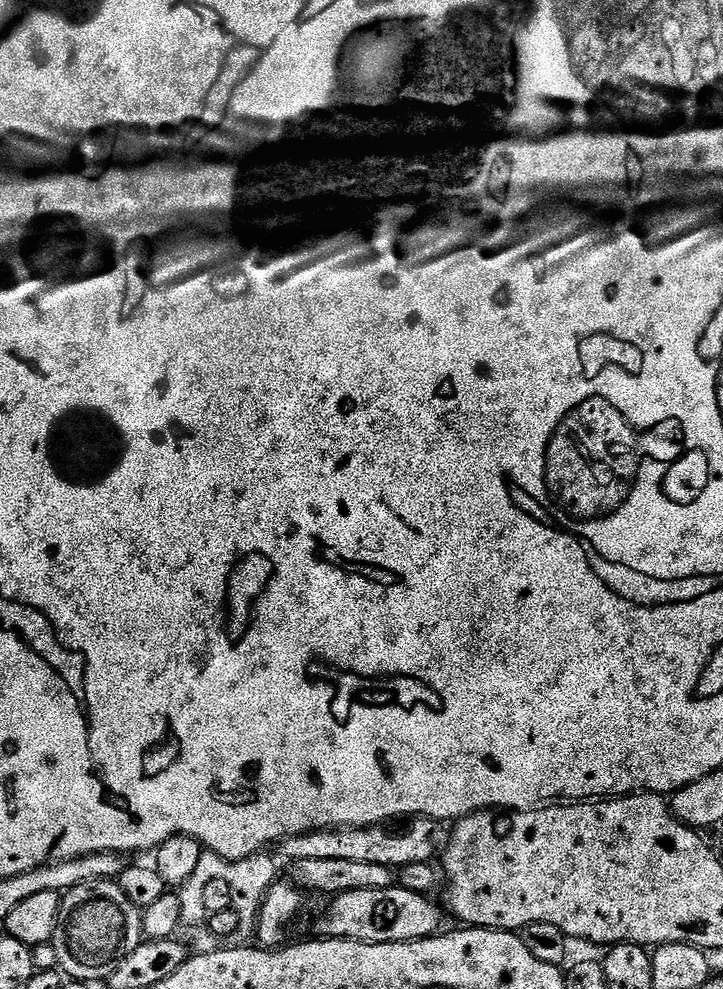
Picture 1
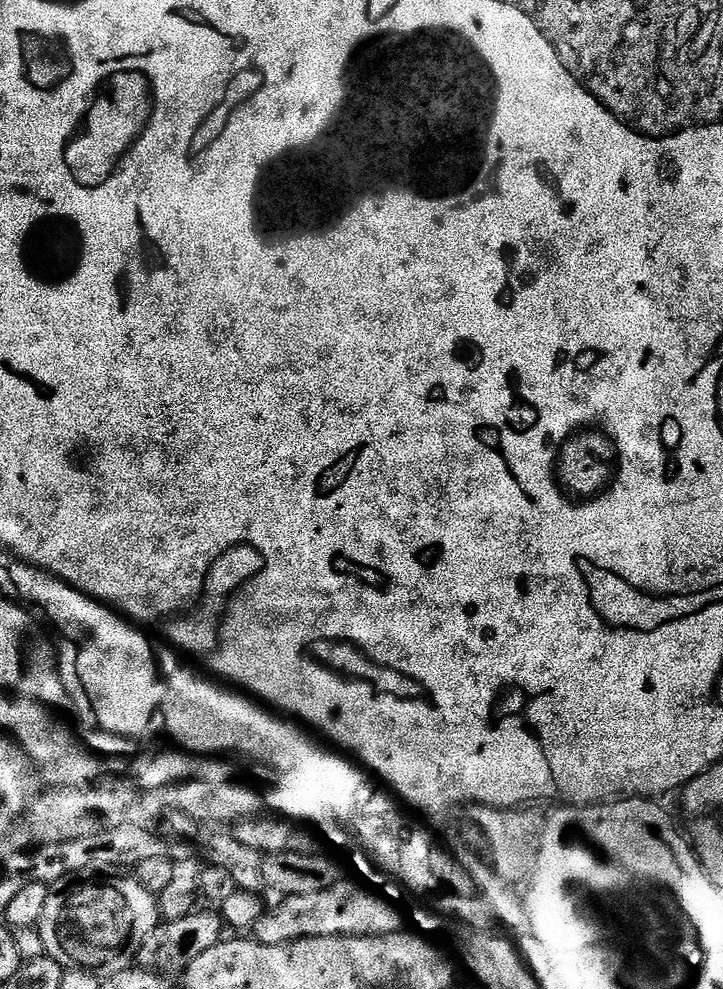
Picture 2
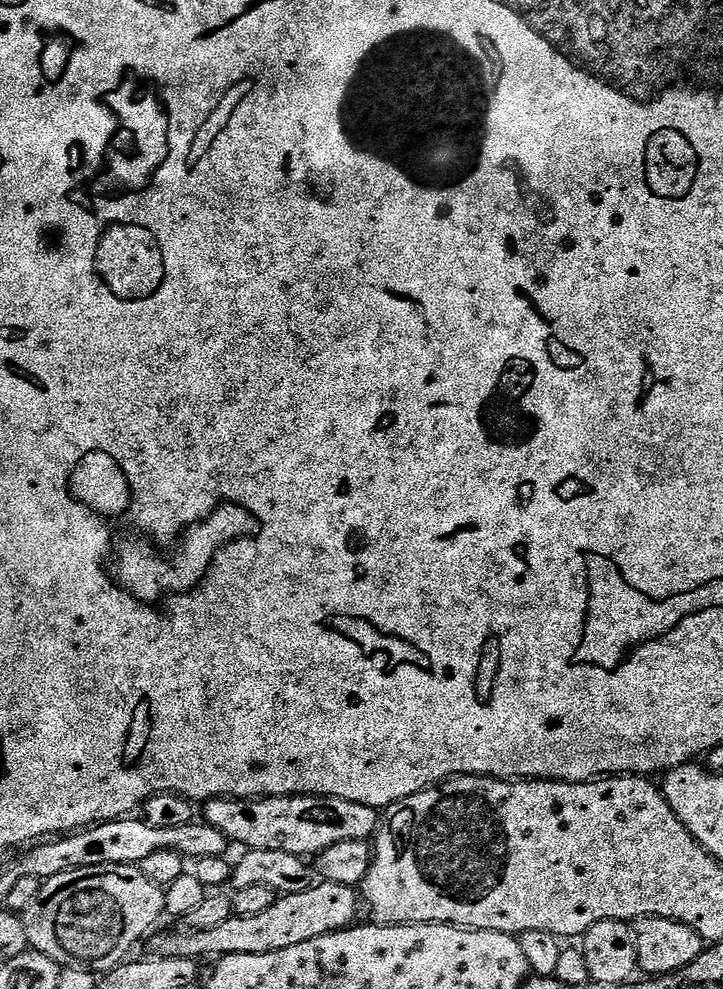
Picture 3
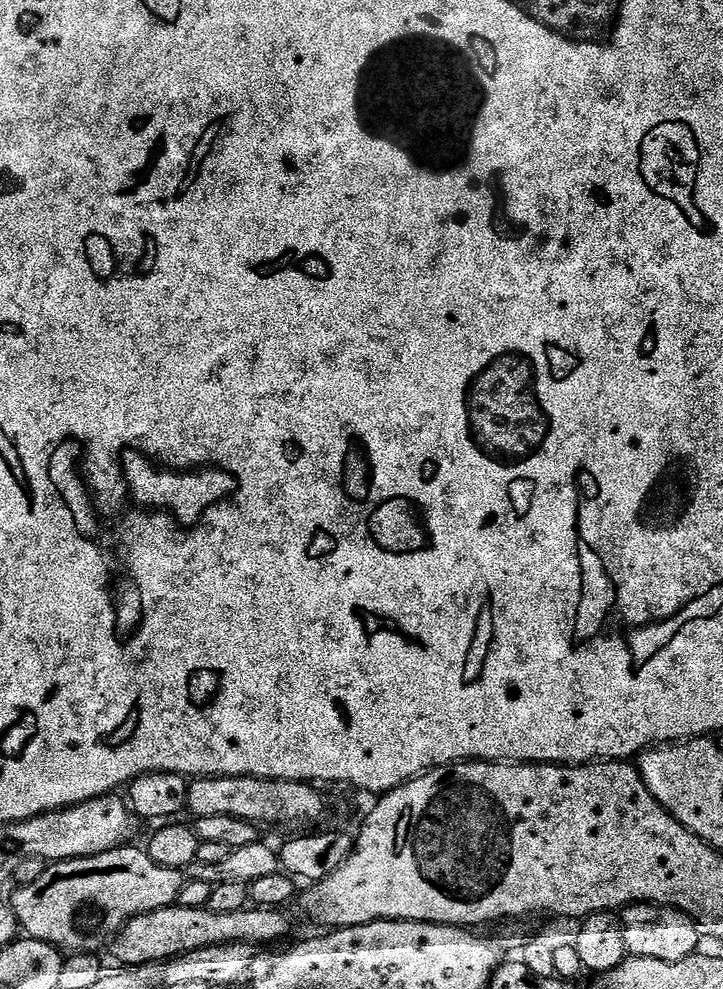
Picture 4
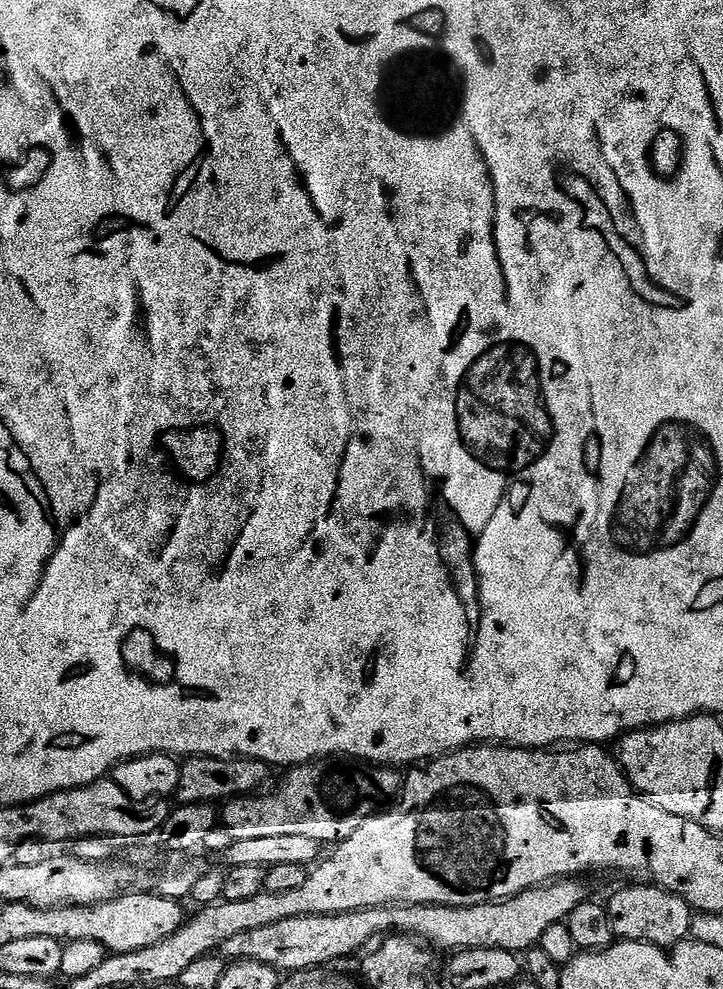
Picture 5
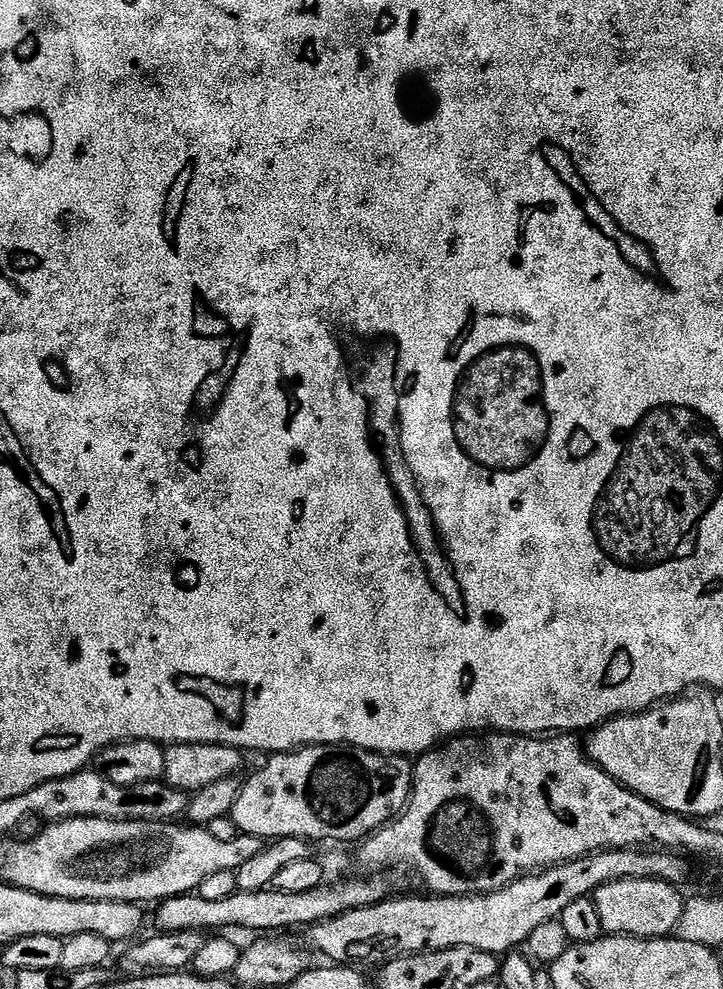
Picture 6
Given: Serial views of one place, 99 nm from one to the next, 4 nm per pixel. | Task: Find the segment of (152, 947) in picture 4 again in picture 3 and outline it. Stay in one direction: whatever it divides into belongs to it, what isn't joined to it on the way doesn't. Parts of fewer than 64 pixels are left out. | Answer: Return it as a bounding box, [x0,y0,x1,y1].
[151,880,362,958]

